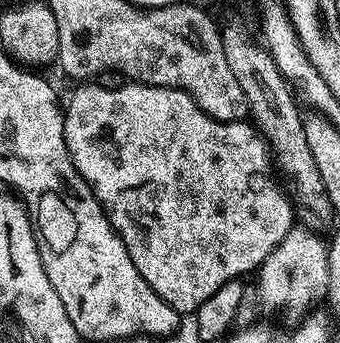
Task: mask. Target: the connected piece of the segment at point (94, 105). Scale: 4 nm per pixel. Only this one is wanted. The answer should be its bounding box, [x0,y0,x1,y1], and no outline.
[62,83,294,315]

